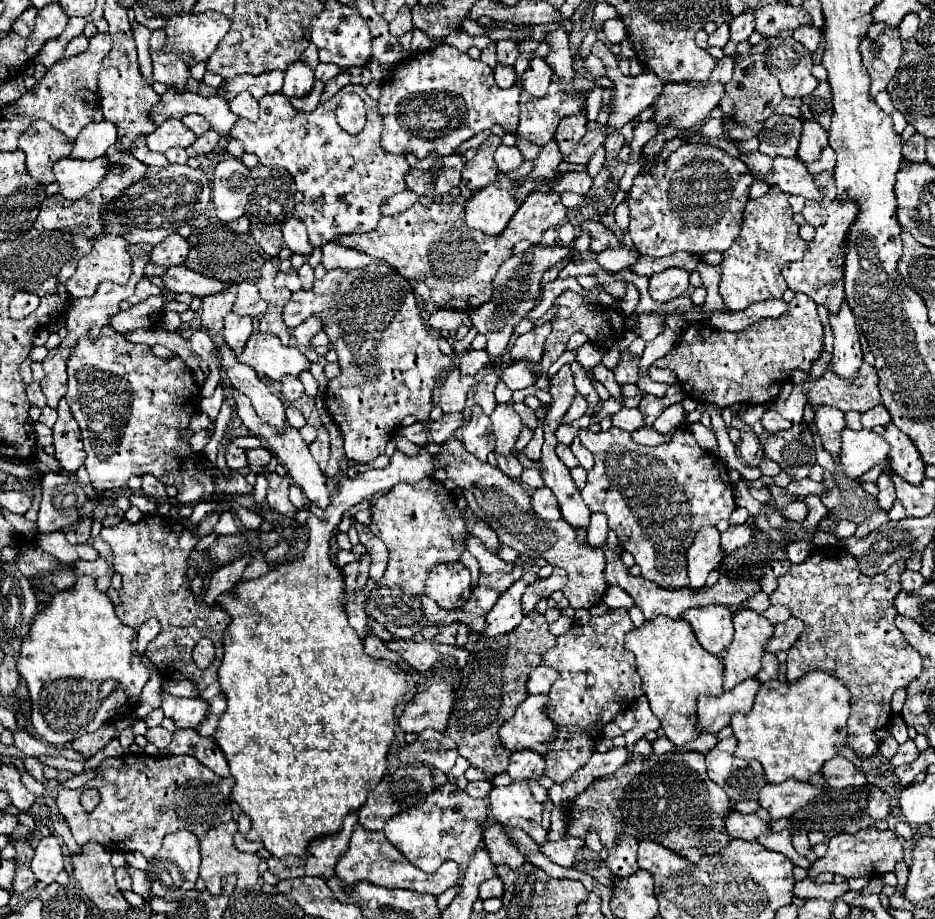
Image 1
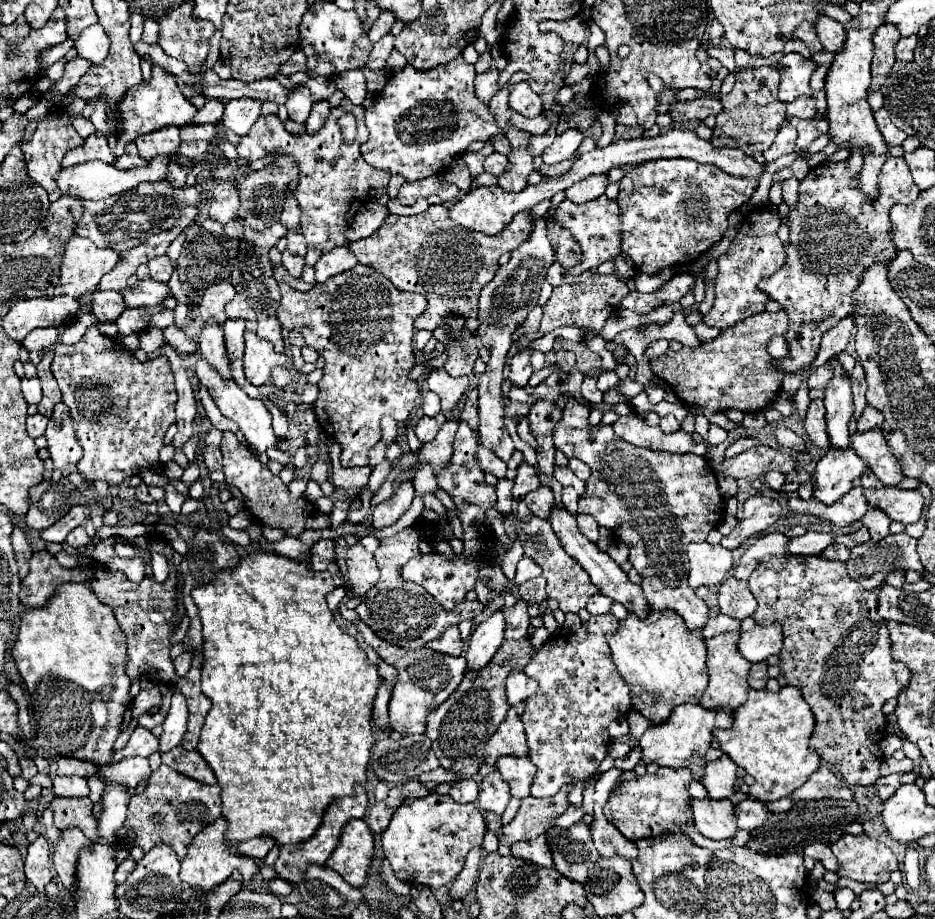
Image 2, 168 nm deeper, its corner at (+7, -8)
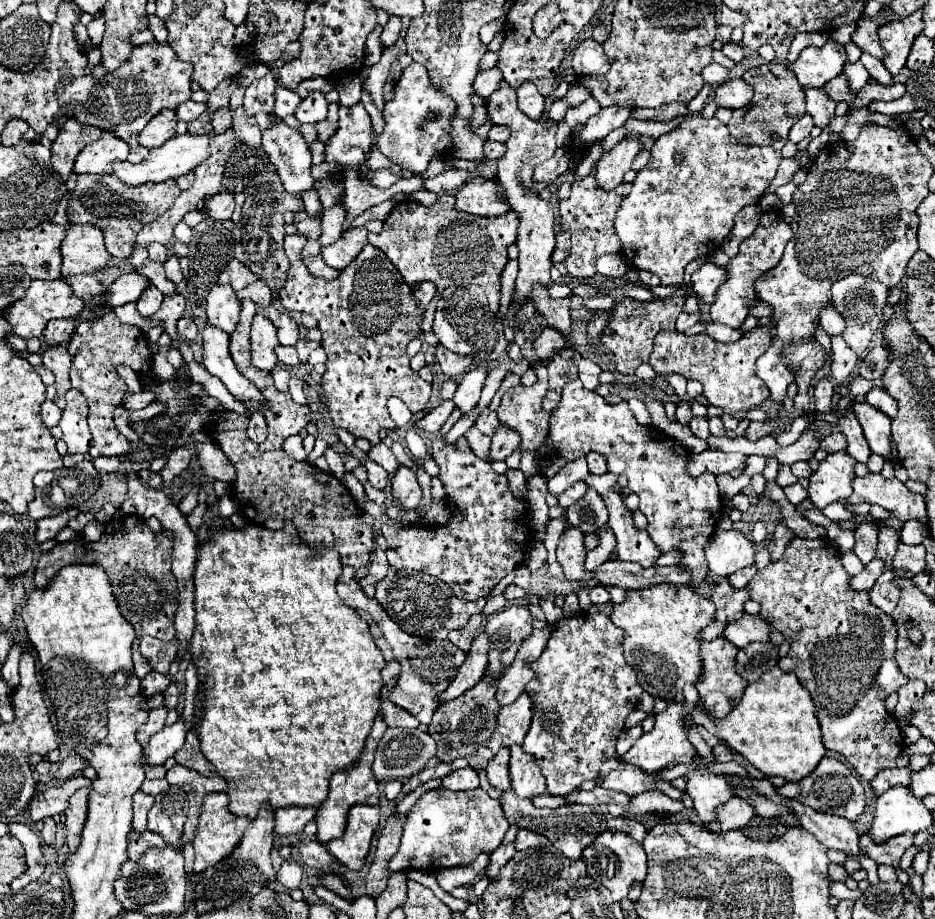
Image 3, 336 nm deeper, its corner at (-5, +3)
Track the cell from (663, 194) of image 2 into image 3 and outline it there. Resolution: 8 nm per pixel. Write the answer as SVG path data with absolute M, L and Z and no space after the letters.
M702 116L685 118L676 130L660 136L650 152L650 162L638 172L630 194L616 212L614 230L622 242L622 256L628 264L638 270L658 274L664 286L682 284L686 264L694 258L716 252L734 228L734 216L746 204L756 204L760 200L774 180L782 156L772 146L740 144L718 118L706 119Z

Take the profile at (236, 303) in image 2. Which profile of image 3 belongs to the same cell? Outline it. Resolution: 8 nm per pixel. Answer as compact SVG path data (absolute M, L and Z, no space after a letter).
M257 280L248 284L244 290L240 290L238 300L252 300L256 306L267 307L272 302L272 291L264 280Z

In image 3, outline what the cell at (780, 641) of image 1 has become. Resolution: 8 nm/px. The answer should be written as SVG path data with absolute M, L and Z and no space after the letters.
M744 614L740 620L732 620L726 624L724 632L720 634L736 648L746 648L750 642L770 640L770 624L766 624L760 616Z

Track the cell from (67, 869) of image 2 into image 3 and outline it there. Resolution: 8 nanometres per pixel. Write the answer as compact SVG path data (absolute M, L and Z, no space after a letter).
M80 788L76 790L70 800L68 800L68 808L66 808L66 822L64 822L64 830L66 830L66 844L70 848L70 852L76 852L78 844L80 844L80 832L84 828L84 820L86 820L86 812L88 812L88 790L90 788Z

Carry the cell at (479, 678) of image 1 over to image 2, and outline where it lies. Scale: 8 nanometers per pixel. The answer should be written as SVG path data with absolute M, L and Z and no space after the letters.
M528 637L504 641L488 667L482 667L480 671L466 671L458 689L428 715L426 735L432 739L432 749L444 769L458 773L462 779L472 779L478 775L478 769L484 765L486 741L492 737L492 731L500 727L510 707L504 683L512 671L524 671L534 653L536 649Z

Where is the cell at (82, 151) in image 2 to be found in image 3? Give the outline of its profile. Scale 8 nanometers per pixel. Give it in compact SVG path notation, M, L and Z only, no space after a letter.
M102 132L100 140L88 144L76 158L76 174L112 174L112 164L116 160L126 160L128 144L118 140L112 132Z

